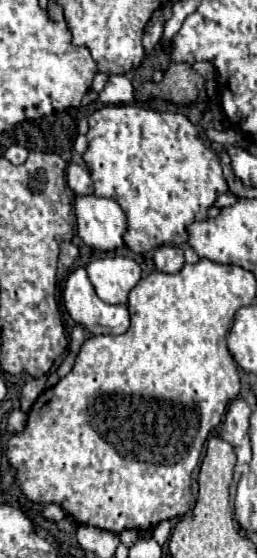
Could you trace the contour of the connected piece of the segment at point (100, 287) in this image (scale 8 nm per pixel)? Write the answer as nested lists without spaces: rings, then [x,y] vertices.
[[[106,255],[94,259],[88,263],[86,271],[102,301],[122,305],[128,303],[128,293],[142,277],[140,265],[132,257],[124,255]]]

